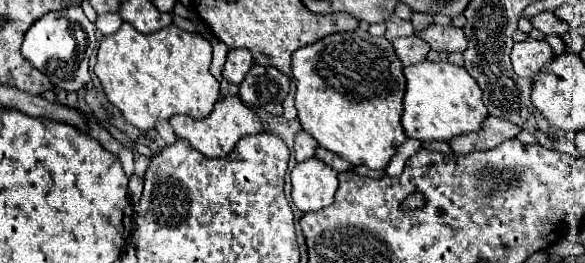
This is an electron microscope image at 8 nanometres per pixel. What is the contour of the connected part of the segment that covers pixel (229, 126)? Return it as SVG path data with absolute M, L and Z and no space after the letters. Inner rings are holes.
M238 96L218 100L214 110L202 120L194 120L190 116L172 116L168 122L178 138L188 140L206 158L224 158L224 154L230 154L240 138L264 132L264 126L256 116L256 112L252 112Z

